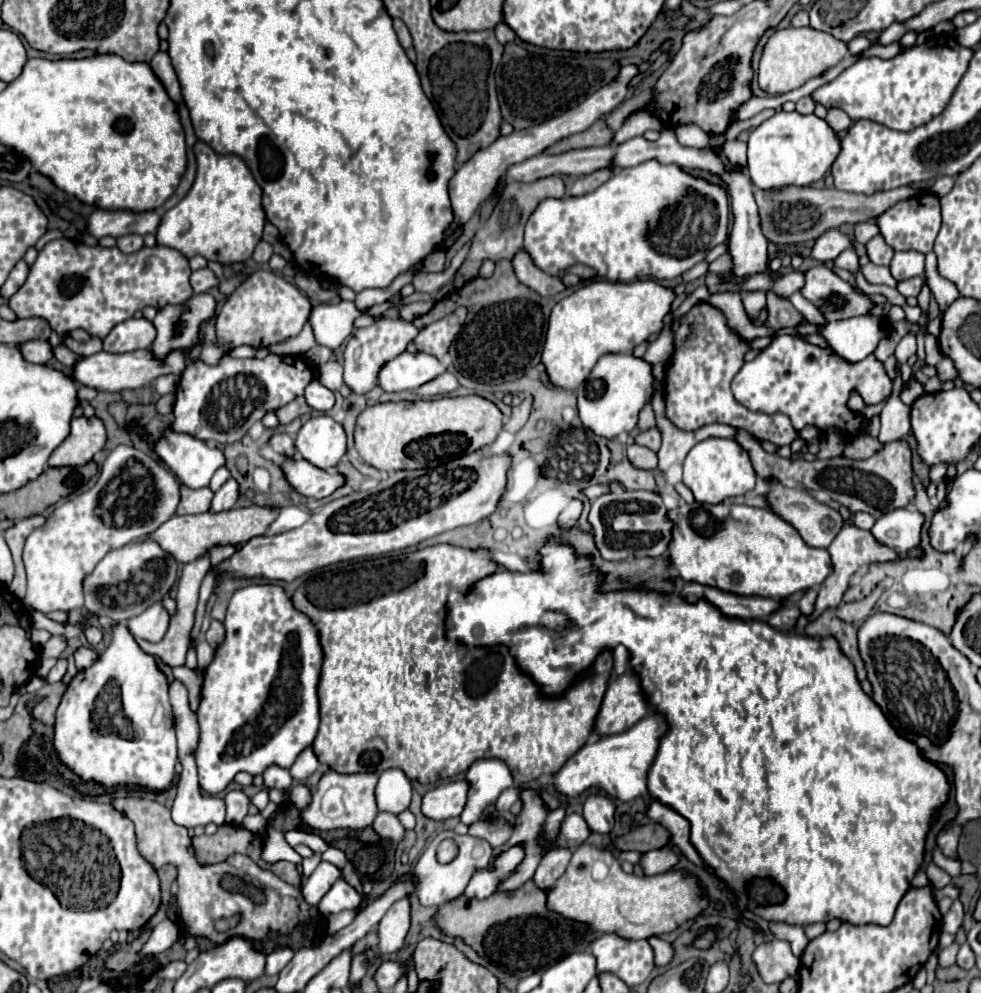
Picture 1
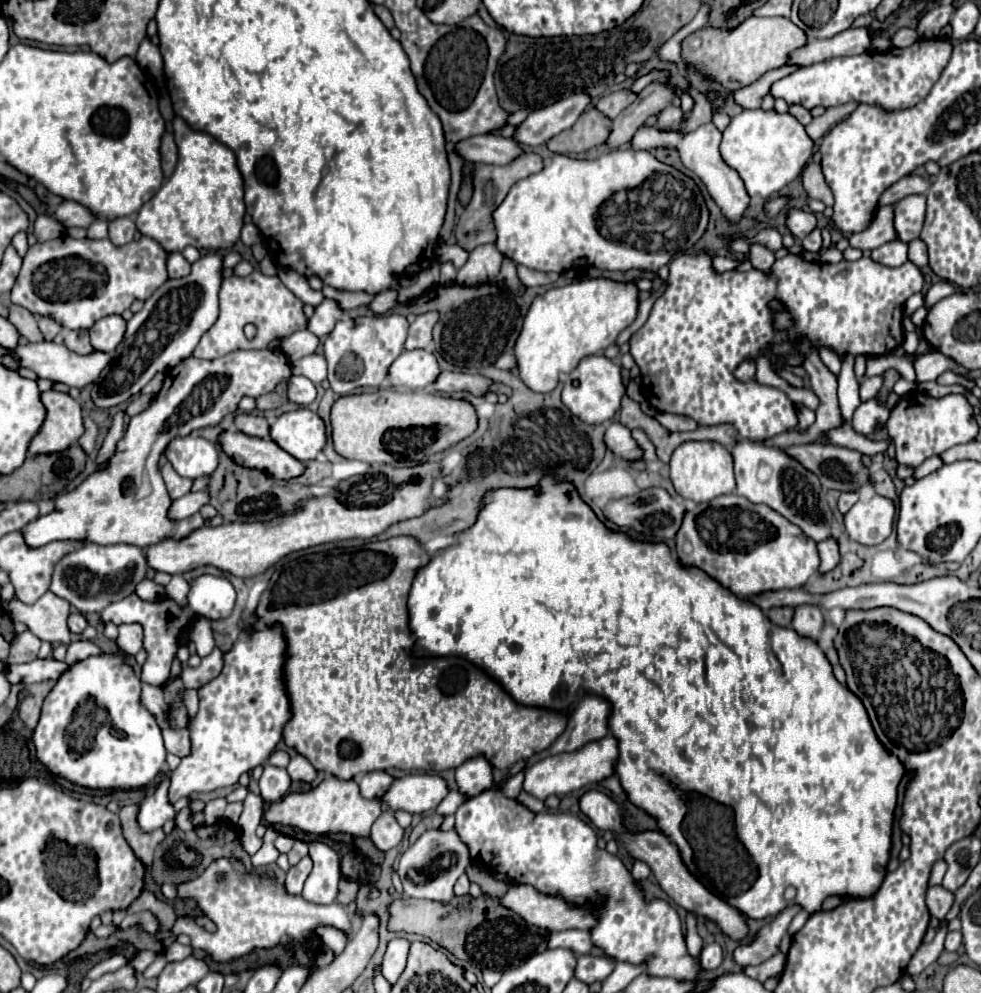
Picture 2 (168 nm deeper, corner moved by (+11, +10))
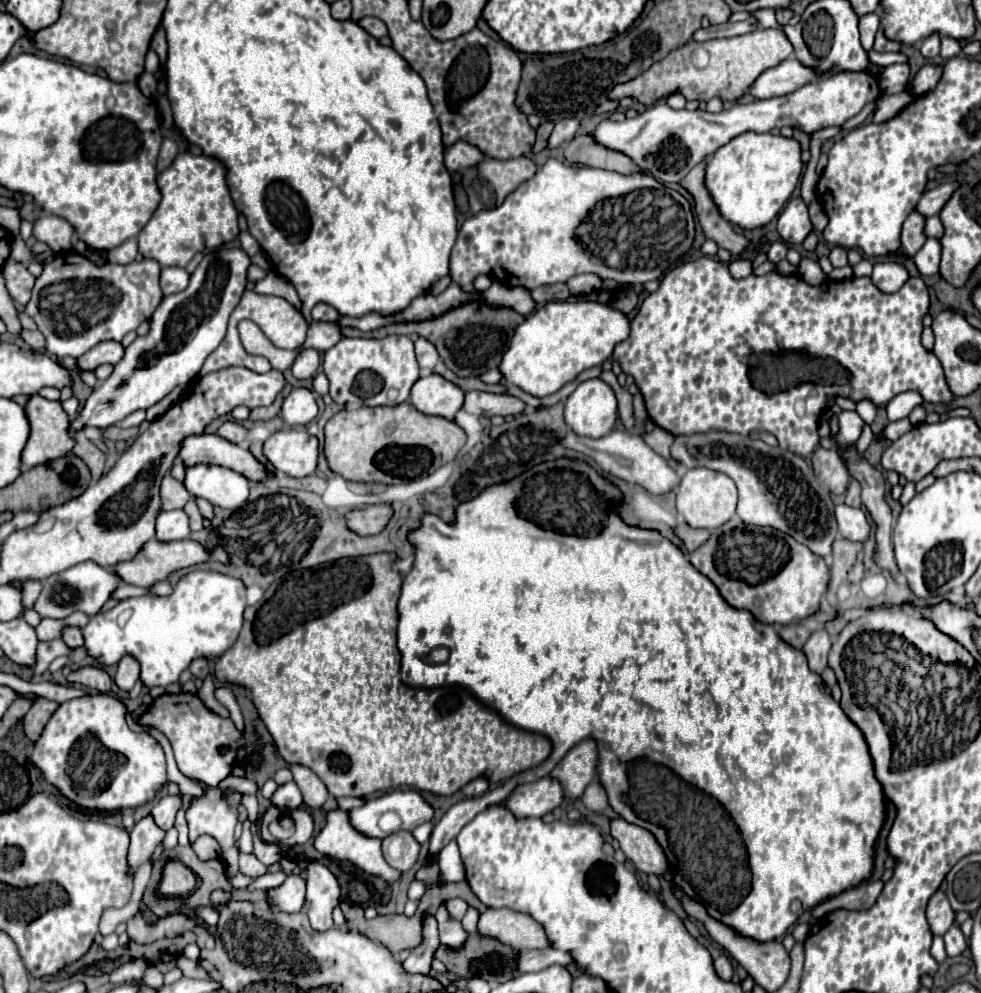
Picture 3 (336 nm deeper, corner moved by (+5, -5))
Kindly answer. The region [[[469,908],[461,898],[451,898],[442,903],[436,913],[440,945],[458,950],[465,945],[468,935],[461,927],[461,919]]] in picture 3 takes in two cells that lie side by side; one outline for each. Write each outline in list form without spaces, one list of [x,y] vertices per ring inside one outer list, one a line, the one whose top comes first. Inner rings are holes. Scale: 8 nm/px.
[[[451,898],[451,900],[446,900],[445,908],[447,909],[449,918],[460,921],[465,916],[469,906],[461,898]]]
[[[445,902],[438,907],[436,919],[440,945],[451,948],[451,950],[458,950],[465,945],[468,940],[467,932],[461,927],[461,921],[449,918]]]

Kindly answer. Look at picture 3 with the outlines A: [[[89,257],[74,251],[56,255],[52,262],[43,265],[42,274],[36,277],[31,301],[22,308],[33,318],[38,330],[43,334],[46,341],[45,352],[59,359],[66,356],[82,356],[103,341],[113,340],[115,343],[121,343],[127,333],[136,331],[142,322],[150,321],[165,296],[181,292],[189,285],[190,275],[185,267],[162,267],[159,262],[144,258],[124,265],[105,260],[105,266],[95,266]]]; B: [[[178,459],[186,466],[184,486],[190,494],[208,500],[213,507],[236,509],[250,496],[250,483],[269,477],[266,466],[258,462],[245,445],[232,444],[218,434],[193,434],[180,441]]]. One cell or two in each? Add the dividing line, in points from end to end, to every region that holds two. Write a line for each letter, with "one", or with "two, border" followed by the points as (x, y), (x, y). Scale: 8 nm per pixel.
A: two, border (162, 267), (158, 283), (160, 291), (164, 296)
B: two, border (186, 467), (198, 463), (215, 464), (241, 473), (251, 481)

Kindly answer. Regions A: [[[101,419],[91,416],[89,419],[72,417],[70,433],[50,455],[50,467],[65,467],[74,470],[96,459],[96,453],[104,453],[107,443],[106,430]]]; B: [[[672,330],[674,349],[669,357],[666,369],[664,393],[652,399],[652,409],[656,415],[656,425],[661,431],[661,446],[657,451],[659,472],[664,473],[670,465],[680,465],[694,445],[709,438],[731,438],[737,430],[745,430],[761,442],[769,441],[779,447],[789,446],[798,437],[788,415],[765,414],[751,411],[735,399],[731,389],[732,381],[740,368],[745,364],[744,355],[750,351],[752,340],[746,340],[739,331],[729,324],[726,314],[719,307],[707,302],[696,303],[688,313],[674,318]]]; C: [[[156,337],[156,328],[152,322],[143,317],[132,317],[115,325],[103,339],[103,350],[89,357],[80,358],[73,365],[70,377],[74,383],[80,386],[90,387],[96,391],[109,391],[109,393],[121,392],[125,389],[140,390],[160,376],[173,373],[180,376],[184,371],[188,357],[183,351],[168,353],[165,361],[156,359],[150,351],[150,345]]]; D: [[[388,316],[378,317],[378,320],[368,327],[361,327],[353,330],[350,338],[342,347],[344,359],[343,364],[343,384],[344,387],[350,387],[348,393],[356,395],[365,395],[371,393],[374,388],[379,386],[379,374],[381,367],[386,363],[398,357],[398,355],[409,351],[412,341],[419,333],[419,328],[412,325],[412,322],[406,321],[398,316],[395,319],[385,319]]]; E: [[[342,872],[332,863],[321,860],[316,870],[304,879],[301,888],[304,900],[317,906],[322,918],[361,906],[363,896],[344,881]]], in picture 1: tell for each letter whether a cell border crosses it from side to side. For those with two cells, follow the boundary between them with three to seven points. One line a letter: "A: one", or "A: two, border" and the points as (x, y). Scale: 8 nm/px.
A: one
B: two, border (663, 394), (665, 416), (682, 430), (694, 430), (712, 422), (728, 424), (737, 429)
C: two, border (148, 348), (139, 348), (119, 353), (103, 350)
D: one
E: two, border (341, 876), (329, 887), (317, 905)

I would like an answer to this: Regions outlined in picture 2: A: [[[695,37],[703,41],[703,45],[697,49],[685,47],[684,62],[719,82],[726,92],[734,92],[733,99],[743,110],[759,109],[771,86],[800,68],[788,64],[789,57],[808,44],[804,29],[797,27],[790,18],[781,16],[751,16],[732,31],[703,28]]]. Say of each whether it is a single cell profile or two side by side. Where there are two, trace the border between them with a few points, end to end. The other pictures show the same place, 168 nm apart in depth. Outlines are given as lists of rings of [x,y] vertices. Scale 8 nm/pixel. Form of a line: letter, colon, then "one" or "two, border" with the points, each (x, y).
A: two, border (787, 64), (785, 63), (778, 68), (768, 70), (750, 84), (738, 88), (734, 92)

